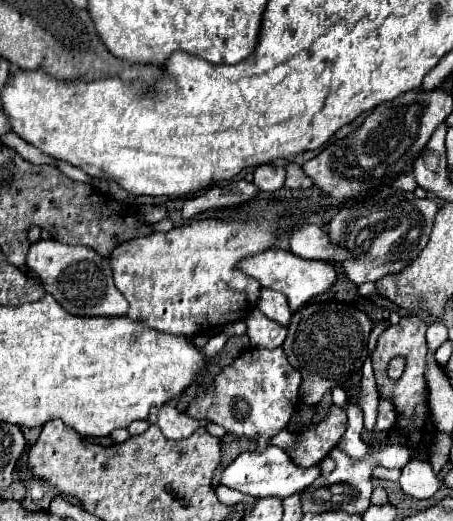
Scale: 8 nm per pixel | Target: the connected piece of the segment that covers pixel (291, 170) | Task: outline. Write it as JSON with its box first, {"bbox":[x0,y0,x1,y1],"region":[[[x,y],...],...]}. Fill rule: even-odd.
{"bbox":[286,164,312,188],"region":[[[288,164],[286,166],[286,188],[312,188],[312,180],[302,172],[302,168],[298,164]]]}

